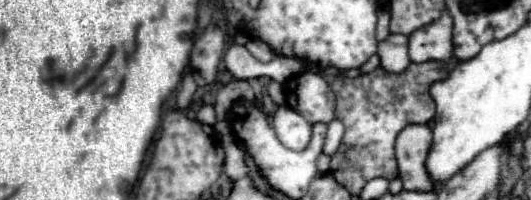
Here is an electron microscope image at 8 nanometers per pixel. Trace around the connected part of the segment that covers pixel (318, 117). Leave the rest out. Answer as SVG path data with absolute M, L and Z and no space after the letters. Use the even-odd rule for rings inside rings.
M304 70L302 74L286 80L282 88L286 104L302 114L310 124L328 124L334 120L334 92L318 72Z

